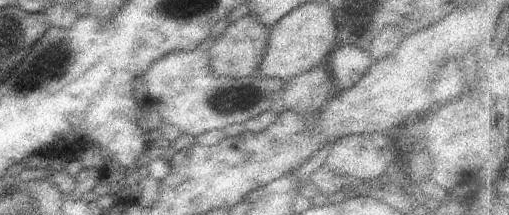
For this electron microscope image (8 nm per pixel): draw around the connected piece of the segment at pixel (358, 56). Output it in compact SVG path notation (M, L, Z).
M339 43L328 57L326 65L331 70L336 87L349 89L364 77L373 62L367 50Z

